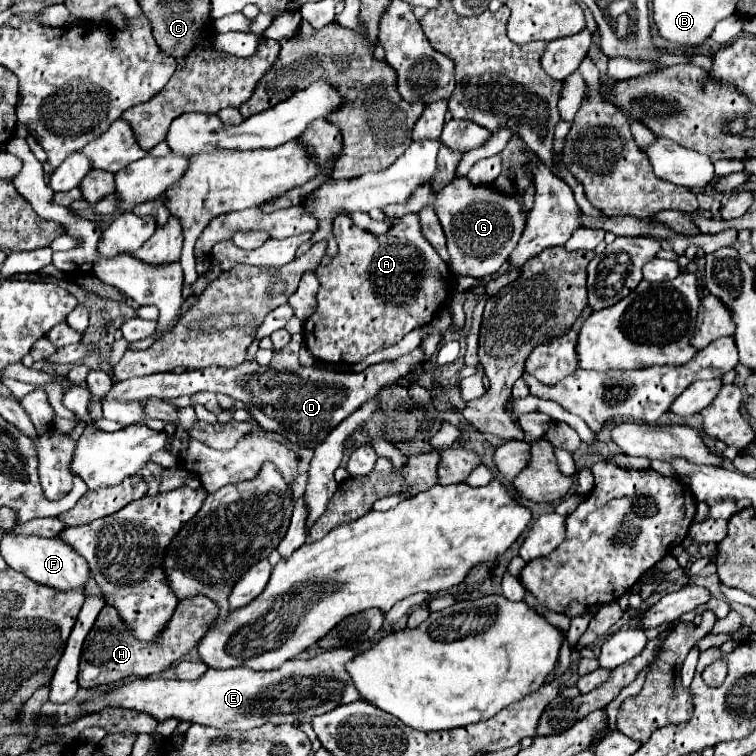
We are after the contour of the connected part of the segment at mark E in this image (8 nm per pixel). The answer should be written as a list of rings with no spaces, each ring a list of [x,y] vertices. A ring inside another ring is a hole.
[[[328,649],[312,659],[290,659],[272,671],[248,671],[246,667],[212,671],[196,681],[180,679],[134,679],[106,691],[94,701],[84,701],[86,713],[98,713],[106,707],[122,707],[148,713],[158,723],[178,719],[200,723],[216,729],[254,729],[264,723],[306,723],[316,715],[324,715],[342,703],[358,701],[352,679],[344,671],[344,663],[356,653],[350,649]]]

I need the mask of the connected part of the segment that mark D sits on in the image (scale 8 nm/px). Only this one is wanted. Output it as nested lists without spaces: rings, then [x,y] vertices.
[[[292,335],[292,341],[280,351],[280,353],[274,353],[274,357],[272,357],[272,361],[270,361],[270,365],[268,367],[262,367],[262,365],[258,365],[256,361],[244,361],[242,365],[238,365],[238,367],[230,367],[230,369],[226,369],[226,367],[204,367],[204,369],[196,369],[196,371],[184,371],[184,373],[180,373],[180,375],[176,375],[176,373],[156,373],[156,375],[146,375],[146,377],[132,377],[132,379],[128,379],[128,381],[124,381],[124,383],[114,383],[114,387],[112,387],[112,391],[108,393],[108,397],[118,397],[118,399],[138,399],[138,401],[142,401],[142,399],[148,399],[148,397],[158,397],[158,399],[176,399],[176,397],[184,397],[184,395],[194,395],[194,393],[200,393],[200,391],[212,391],[212,393],[224,393],[224,395],[230,395],[232,399],[236,399],[236,401],[242,401],[246,407],[248,407],[248,411],[252,413],[252,417],[258,421],[258,425],[260,427],[264,427],[266,431],[276,431],[276,433],[282,433],[290,443],[294,443],[294,445],[298,445],[298,447],[316,447],[316,443],[320,443],[320,441],[324,441],[324,437],[328,435],[328,431],[332,431],[338,423],[342,423],[348,415],[352,415],[362,403],[366,403],[368,399],[372,399],[382,387],[390,387],[398,377],[406,377],[408,373],[410,373],[410,367],[412,365],[420,365],[420,363],[424,363],[424,355],[420,355],[420,349],[414,349],[410,355],[404,355],[404,357],[400,357],[400,359],[396,359],[396,361],[382,361],[382,363],[376,363],[376,365],[370,365],[368,369],[364,369],[364,371],[360,371],[360,373],[352,373],[352,371],[336,371],[336,369],[326,369],[326,367],[318,367],[318,365],[312,365],[312,367],[302,367],[300,363],[298,363],[298,355],[294,353],[294,337],[298,337],[298,335]]]

